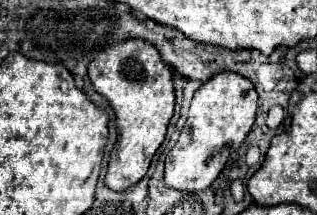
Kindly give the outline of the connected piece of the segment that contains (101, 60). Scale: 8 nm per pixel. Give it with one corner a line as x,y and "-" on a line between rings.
130,39
96,55
88,65
88,77
116,113
118,141
110,153
104,183
112,191
126,191
146,175
154,153
166,137
166,127
174,113
172,69
160,59
152,43

